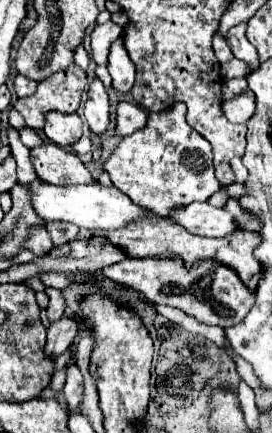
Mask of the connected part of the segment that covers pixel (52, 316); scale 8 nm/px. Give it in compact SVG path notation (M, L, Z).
M46 288L46 294L50 296L50 304L48 304L48 320L50 322L56 322L58 318L64 316L64 308L66 308L66 302L62 298L62 294L54 288Z

